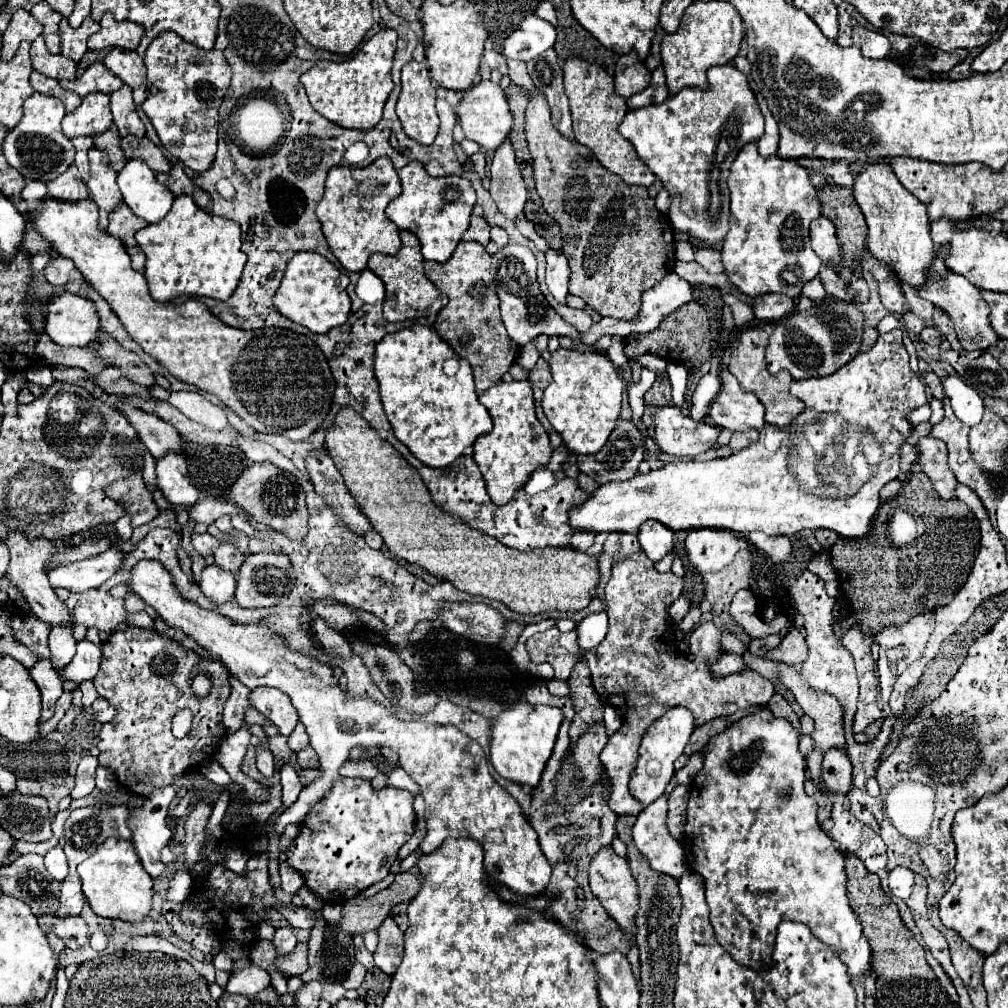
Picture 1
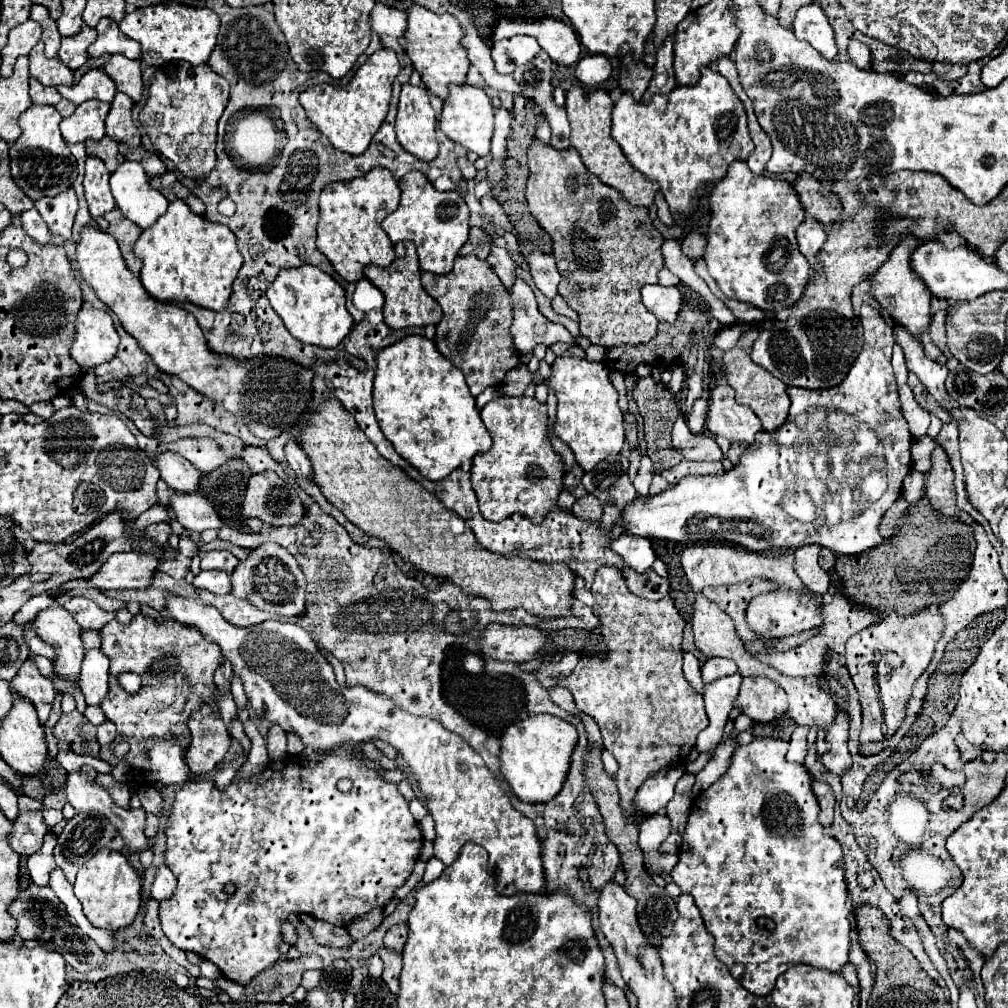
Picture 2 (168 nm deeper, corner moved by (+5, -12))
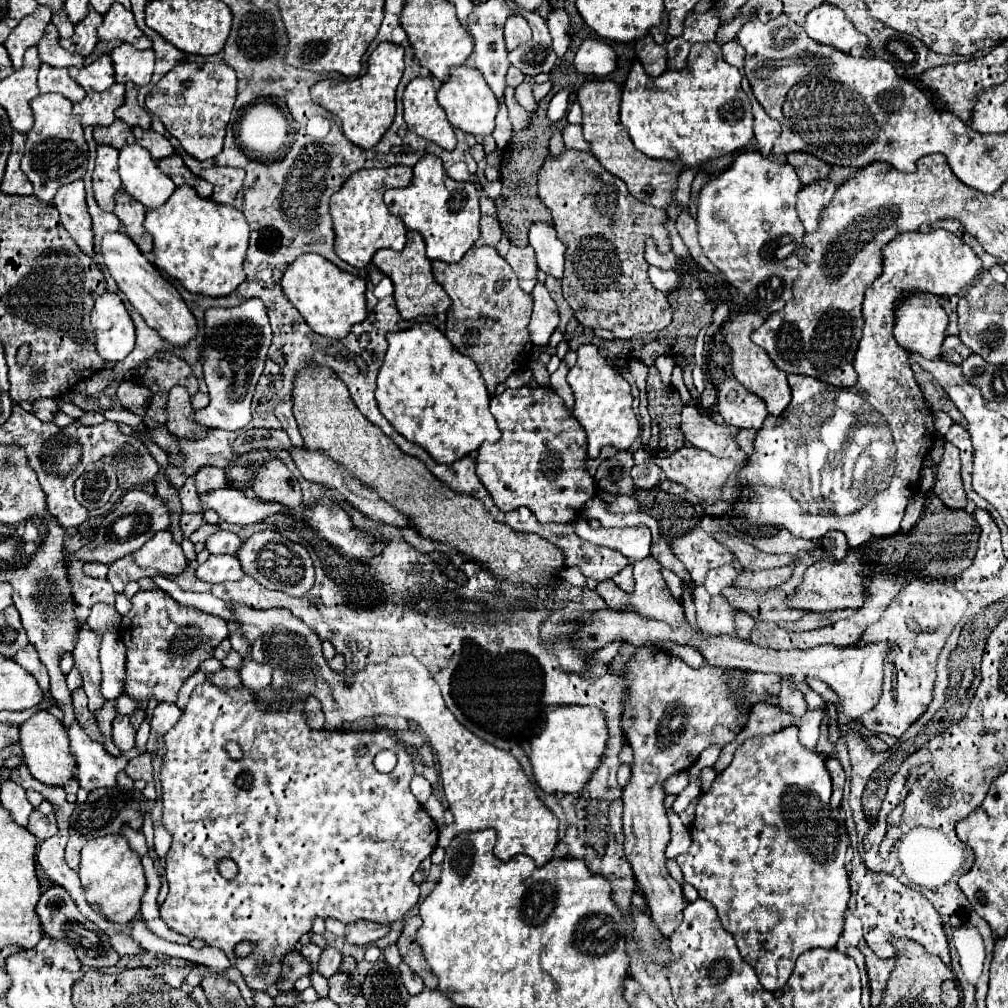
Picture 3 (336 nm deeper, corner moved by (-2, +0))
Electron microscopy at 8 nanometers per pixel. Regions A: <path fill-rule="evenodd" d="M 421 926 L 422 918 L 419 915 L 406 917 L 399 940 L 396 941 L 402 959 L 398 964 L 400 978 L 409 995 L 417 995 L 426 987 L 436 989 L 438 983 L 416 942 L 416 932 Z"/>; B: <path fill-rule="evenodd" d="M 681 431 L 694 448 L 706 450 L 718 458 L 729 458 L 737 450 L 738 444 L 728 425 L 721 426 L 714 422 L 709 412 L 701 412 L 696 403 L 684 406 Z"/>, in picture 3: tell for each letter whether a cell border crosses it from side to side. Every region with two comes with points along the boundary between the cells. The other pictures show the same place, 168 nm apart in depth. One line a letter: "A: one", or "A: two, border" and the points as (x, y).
A: two, border (401, 961), (423, 980), (425, 987)
B: one

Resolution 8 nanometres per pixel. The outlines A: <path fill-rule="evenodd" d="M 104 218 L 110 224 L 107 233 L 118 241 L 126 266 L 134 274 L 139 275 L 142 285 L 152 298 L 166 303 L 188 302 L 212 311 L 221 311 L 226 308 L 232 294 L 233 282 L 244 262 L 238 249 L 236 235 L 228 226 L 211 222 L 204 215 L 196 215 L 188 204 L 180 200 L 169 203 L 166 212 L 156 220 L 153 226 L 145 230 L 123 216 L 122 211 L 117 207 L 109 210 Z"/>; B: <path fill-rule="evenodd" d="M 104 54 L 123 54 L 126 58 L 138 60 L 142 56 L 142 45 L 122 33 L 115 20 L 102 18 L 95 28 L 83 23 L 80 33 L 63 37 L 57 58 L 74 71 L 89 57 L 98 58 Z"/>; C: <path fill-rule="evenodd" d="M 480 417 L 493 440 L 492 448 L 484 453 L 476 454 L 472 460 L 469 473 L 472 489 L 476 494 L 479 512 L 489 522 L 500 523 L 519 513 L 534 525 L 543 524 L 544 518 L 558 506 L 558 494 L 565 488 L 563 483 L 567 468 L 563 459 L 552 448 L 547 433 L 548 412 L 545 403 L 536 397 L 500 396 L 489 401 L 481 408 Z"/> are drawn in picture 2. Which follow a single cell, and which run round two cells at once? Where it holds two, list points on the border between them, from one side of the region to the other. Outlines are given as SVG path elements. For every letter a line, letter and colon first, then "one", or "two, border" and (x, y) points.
A: two, border (142, 230), (133, 243), (132, 248), (133, 253), (142, 263), (139, 274)
B: two, border (95, 28), (96, 38), (86, 49), (89, 56)
C: one

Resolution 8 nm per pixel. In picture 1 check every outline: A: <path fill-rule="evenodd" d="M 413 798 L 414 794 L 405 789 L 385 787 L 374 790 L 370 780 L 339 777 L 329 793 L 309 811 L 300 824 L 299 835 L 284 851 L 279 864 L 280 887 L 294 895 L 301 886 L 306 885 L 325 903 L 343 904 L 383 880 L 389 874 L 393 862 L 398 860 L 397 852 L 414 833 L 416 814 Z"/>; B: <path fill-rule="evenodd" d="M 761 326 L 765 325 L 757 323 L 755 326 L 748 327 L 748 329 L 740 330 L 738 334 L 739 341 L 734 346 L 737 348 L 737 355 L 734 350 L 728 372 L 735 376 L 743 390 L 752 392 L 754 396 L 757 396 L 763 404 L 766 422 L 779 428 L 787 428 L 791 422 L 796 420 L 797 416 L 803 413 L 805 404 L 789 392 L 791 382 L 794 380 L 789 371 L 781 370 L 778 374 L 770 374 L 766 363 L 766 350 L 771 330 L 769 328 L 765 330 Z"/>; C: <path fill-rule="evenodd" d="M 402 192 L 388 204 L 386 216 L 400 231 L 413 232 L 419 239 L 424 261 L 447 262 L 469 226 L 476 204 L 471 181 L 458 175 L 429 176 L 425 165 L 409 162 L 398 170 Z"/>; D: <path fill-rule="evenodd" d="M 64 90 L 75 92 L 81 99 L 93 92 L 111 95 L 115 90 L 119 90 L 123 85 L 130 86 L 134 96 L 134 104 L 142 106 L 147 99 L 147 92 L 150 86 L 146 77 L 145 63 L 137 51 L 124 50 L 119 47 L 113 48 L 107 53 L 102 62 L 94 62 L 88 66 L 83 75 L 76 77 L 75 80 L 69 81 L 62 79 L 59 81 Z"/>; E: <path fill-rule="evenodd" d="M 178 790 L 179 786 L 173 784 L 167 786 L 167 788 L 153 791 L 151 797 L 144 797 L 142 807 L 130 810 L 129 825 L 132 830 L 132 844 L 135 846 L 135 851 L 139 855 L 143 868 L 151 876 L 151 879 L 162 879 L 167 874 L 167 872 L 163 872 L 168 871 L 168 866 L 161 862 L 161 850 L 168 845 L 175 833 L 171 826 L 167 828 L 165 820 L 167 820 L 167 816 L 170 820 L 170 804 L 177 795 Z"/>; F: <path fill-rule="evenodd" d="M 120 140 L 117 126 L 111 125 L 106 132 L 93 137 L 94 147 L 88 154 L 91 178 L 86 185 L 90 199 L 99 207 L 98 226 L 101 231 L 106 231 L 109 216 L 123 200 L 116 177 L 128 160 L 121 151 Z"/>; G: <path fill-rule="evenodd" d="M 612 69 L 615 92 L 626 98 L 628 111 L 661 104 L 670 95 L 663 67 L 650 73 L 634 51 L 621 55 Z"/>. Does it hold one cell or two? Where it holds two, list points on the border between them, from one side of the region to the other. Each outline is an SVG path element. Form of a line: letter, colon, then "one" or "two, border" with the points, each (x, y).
A: two, border (284, 857), (302, 875), (305, 884)
B: one
C: one
D: two, border (102, 61), (112, 73), (124, 84)
E: one
F: two, border (94, 147), (105, 153), (109, 163), (117, 172)
G: two, border (652, 73), (648, 85), (626, 99)

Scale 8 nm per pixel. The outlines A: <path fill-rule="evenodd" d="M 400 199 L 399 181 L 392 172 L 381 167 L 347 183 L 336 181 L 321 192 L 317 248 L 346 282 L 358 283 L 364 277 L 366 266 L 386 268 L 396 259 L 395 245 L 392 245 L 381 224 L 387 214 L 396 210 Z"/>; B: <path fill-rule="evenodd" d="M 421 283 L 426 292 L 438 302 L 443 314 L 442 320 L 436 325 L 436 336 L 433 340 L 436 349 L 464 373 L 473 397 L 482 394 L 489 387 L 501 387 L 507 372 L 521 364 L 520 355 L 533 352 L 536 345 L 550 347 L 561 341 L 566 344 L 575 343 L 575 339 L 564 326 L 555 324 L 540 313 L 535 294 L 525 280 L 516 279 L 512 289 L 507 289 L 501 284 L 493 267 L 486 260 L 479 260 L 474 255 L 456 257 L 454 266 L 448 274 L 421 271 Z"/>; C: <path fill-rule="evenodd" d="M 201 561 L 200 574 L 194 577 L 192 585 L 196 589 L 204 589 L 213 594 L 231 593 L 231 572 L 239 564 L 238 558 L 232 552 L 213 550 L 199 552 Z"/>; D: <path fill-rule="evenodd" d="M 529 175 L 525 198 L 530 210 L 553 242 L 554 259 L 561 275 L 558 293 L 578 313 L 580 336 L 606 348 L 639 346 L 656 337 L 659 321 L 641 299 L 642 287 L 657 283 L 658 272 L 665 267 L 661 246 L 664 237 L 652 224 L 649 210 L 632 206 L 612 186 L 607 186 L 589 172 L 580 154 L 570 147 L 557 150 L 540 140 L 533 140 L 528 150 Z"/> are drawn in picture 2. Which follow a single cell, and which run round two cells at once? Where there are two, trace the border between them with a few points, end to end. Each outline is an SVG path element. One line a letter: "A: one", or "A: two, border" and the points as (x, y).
A: one
B: two, border (509, 289), (512, 302), (510, 335), (514, 346), (521, 353)
C: two, border (202, 570), (219, 569), (229, 574)
D: one

